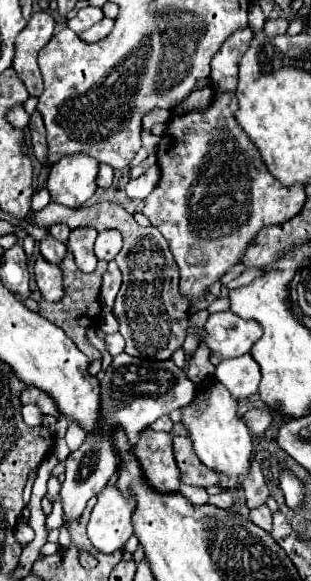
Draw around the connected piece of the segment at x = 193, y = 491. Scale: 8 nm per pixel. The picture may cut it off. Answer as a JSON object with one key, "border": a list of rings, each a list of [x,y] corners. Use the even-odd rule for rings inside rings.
{"border":[[[180,483],[180,491],[186,493],[194,505],[198,503],[206,503],[208,501],[208,493],[204,487],[198,487],[198,485],[186,485],[186,483]]]}

